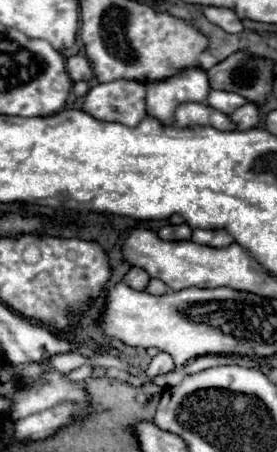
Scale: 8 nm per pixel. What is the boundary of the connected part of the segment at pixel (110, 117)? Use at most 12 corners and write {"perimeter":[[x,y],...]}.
{"perimeter":[[97,84],[83,112],[137,126],[145,116],[145,84]]}

